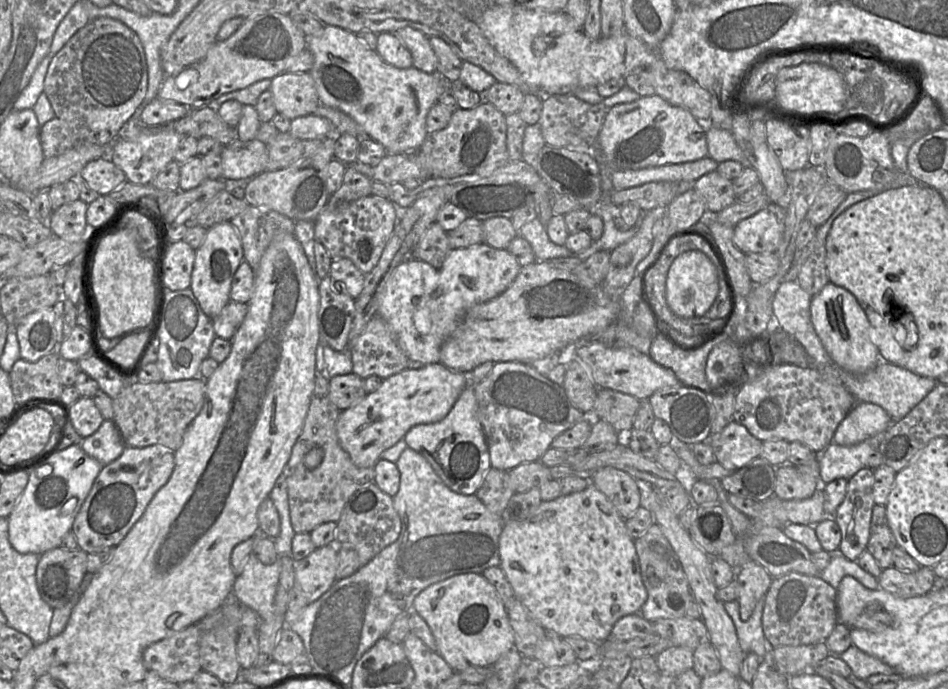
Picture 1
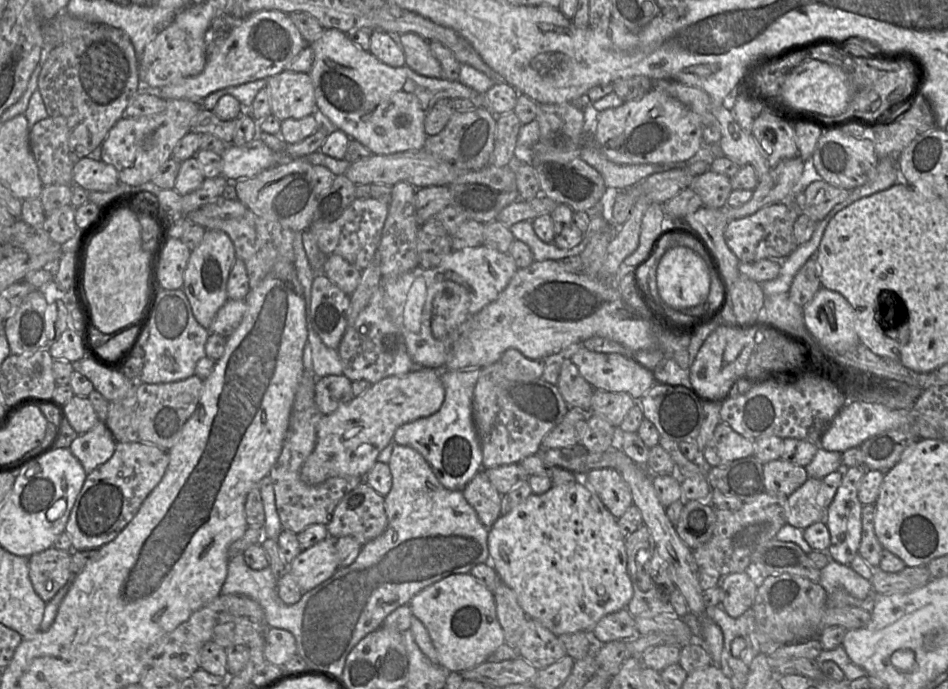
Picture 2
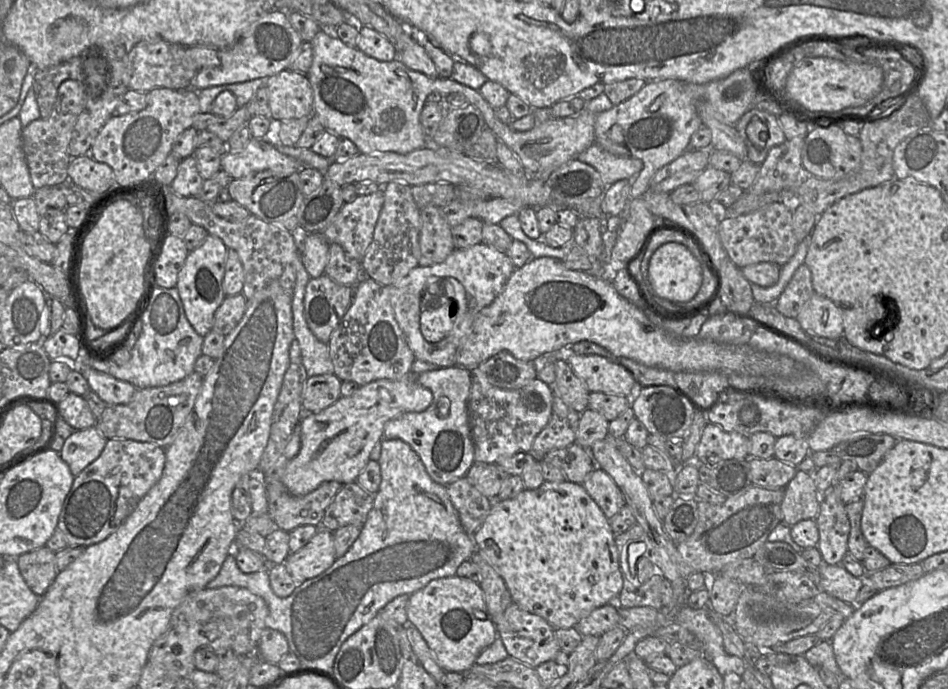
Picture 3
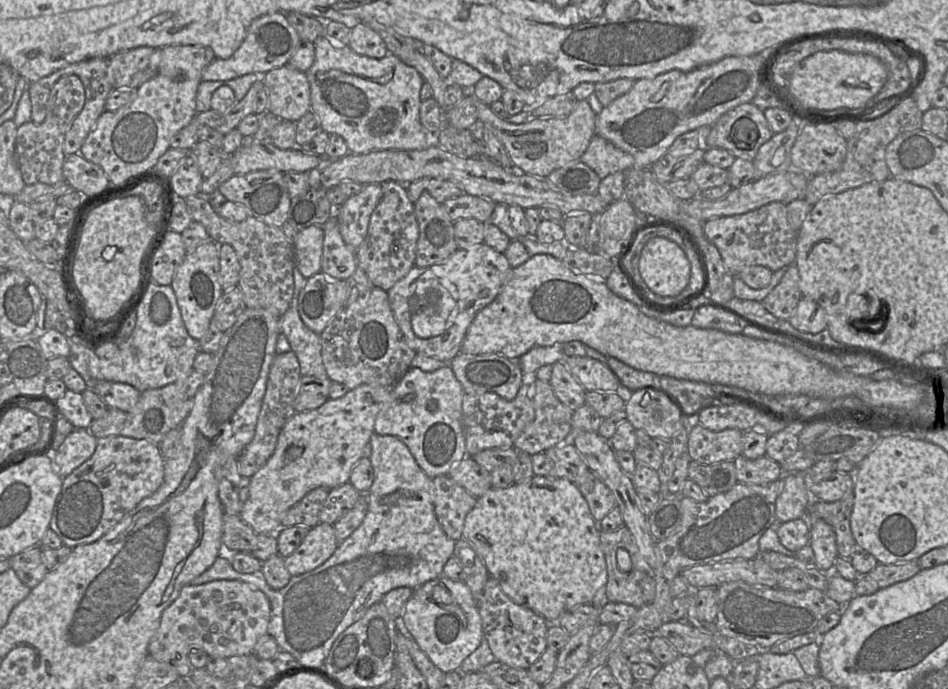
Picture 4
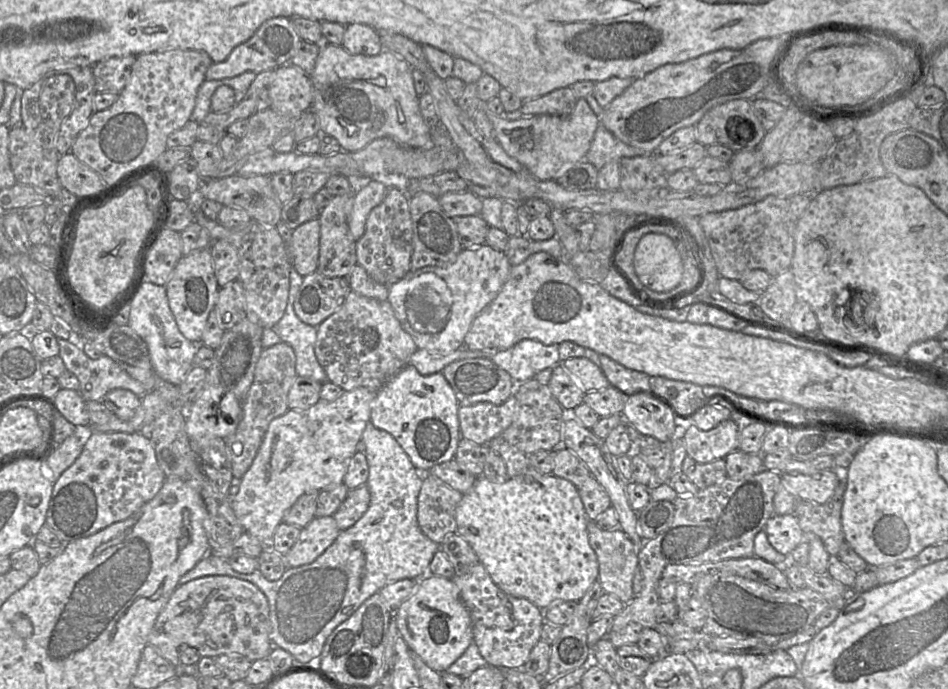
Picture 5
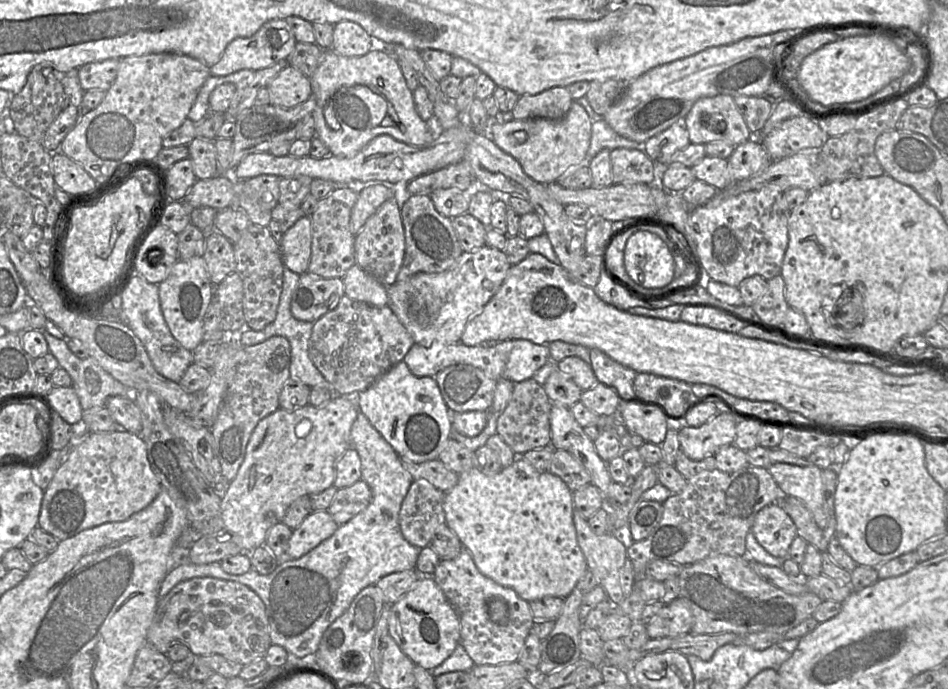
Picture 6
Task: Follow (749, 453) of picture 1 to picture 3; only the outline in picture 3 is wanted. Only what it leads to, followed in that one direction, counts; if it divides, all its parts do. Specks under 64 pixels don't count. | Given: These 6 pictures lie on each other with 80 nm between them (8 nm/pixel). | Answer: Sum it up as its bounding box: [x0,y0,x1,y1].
[695,423,749,465]

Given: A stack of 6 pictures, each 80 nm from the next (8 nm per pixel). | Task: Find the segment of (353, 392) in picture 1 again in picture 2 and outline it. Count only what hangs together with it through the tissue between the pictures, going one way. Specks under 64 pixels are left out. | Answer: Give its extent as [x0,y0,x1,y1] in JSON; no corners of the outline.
[314,375,354,415]

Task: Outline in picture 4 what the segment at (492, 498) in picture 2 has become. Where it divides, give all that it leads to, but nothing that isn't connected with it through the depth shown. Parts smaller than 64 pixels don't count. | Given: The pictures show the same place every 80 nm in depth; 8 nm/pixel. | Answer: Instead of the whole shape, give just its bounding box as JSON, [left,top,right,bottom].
[432,475,477,538]

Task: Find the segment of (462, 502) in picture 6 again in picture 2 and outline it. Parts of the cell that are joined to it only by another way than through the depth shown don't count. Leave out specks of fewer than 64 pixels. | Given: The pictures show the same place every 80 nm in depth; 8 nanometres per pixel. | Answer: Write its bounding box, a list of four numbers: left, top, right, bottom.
[487,481,633,636]

